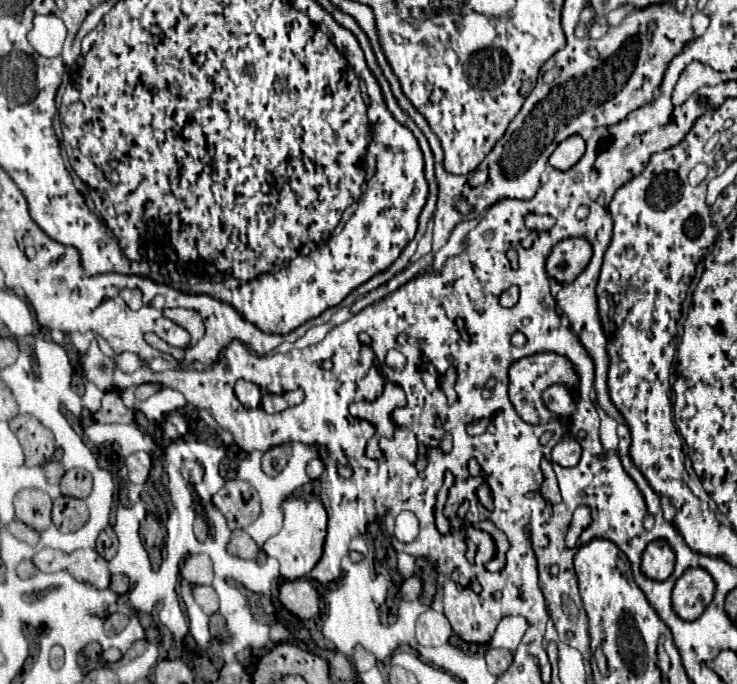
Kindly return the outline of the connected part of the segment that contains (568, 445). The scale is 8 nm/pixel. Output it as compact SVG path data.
M564 438L552 450L552 462L560 466L576 466L580 462L580 456L582 456L582 448L574 438Z

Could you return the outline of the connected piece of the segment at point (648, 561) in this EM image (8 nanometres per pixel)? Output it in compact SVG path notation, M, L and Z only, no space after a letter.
M654 540L642 552L640 570L650 580L666 580L674 570L674 552L664 540Z

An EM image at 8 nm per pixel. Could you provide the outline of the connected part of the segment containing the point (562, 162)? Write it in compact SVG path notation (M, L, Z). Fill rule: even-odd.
M574 134L574 136L566 138L562 144L558 144L558 148L554 150L554 154L550 156L550 164L552 164L556 170L572 168L572 166L580 160L580 156L582 156L584 150L586 150L586 146L584 146L582 136Z

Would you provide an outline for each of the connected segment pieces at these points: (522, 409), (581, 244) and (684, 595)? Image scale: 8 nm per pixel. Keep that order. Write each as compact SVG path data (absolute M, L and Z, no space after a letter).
M542 352L542 354L534 354L534 356L522 358L512 364L512 368L510 368L510 402L514 404L516 412L520 414L520 418L524 422L528 422L528 424L546 424L548 422L548 412L542 402L542 392L544 392L544 388L548 388L552 384L566 384L572 390L576 388L578 376L576 376L572 364L568 362L568 358L564 358L560 354L552 354L552 352Z
M566 238L558 242L546 258L546 274L560 284L574 282L592 258L590 242L584 238Z
M690 568L686 570L674 586L672 592L672 608L682 620L696 620L706 606L712 602L714 596L714 580L712 576L702 568Z

